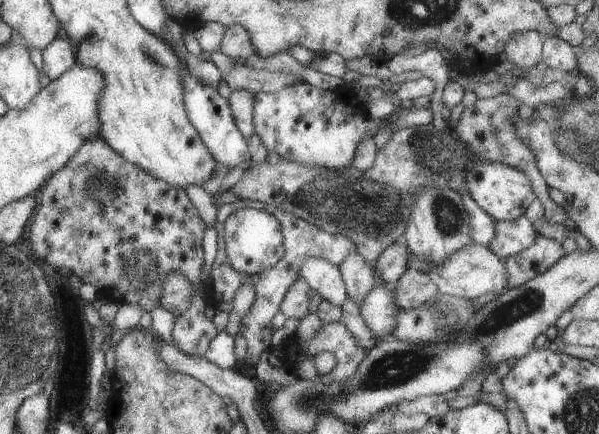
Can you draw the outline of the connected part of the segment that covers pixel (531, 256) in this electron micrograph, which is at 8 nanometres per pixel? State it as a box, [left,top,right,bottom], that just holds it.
[502,233,562,290]

